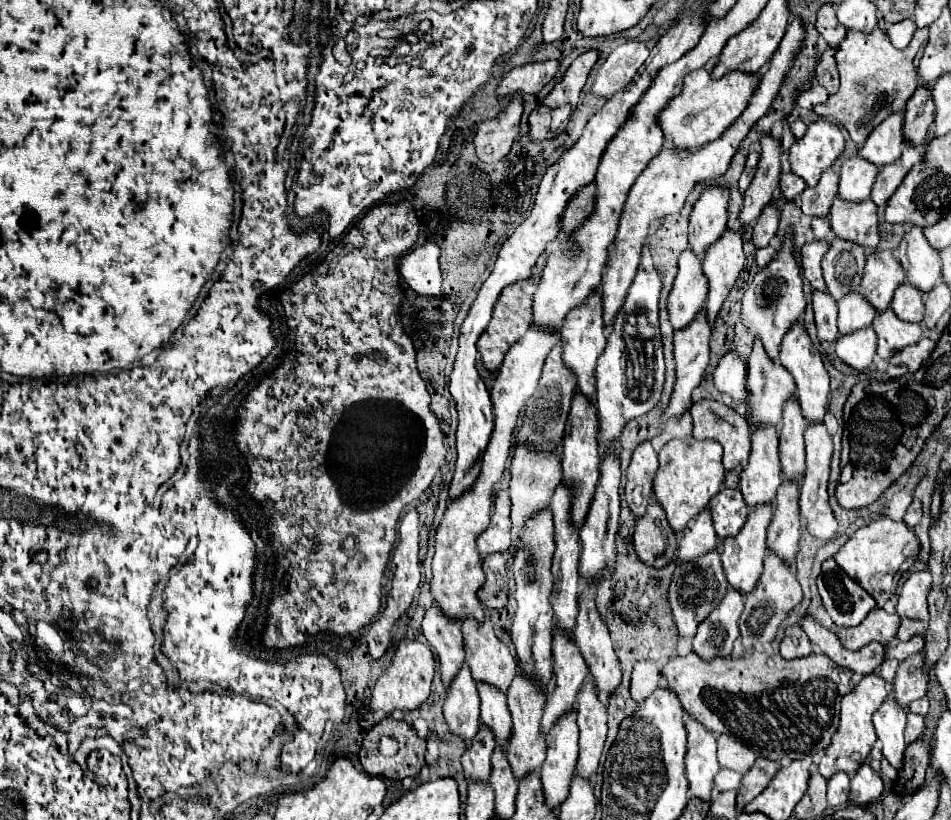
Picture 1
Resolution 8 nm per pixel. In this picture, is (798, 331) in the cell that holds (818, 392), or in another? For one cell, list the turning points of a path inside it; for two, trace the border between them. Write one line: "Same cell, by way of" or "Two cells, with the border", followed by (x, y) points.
Same cell, by way of (790, 343)

